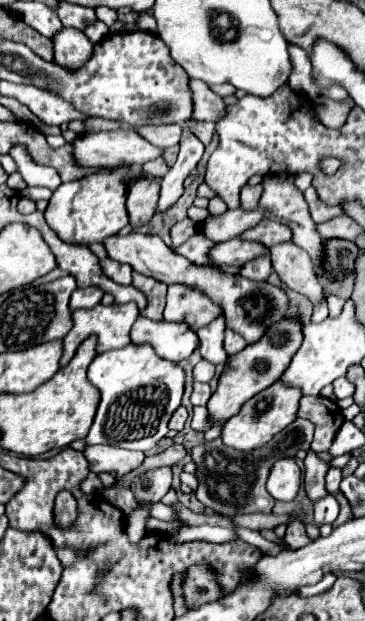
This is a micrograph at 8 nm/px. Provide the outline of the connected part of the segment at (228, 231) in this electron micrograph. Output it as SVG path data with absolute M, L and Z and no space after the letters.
M226 209L222 215L210 215L202 223L202 233L206 239L220 243L238 237L246 229L254 227L262 217L236 217L236 209Z

